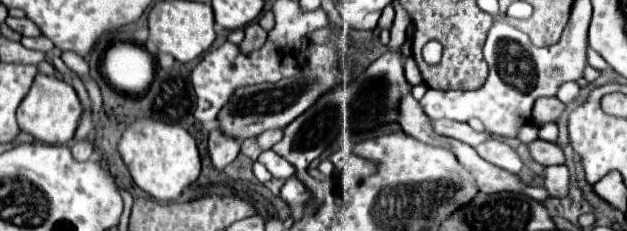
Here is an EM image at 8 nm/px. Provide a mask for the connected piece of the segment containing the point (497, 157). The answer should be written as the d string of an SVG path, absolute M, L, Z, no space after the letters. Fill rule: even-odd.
M491 139L491 141L485 141L481 145L475 147L477 153L487 159L489 163L509 171L509 173L519 173L523 169L523 161L521 157L517 155L515 149L511 149L507 143L499 141L499 139Z

